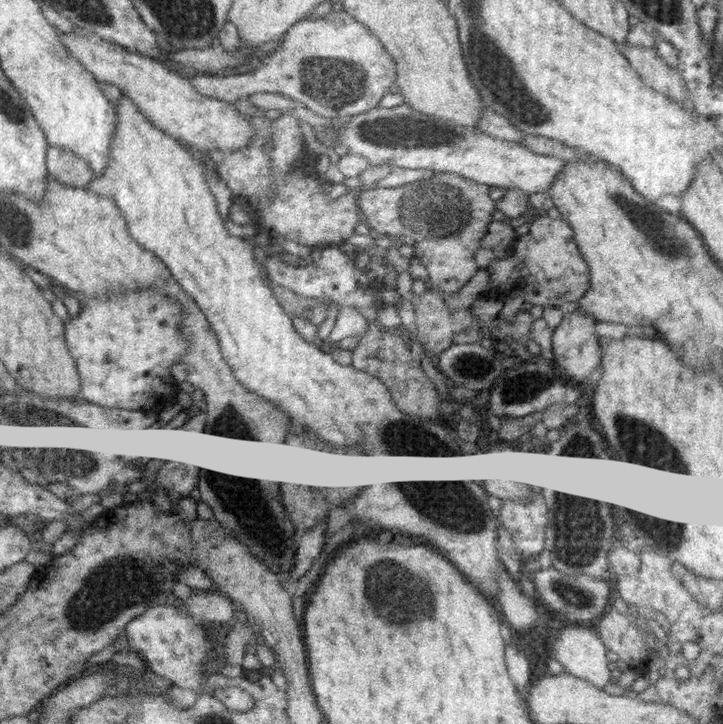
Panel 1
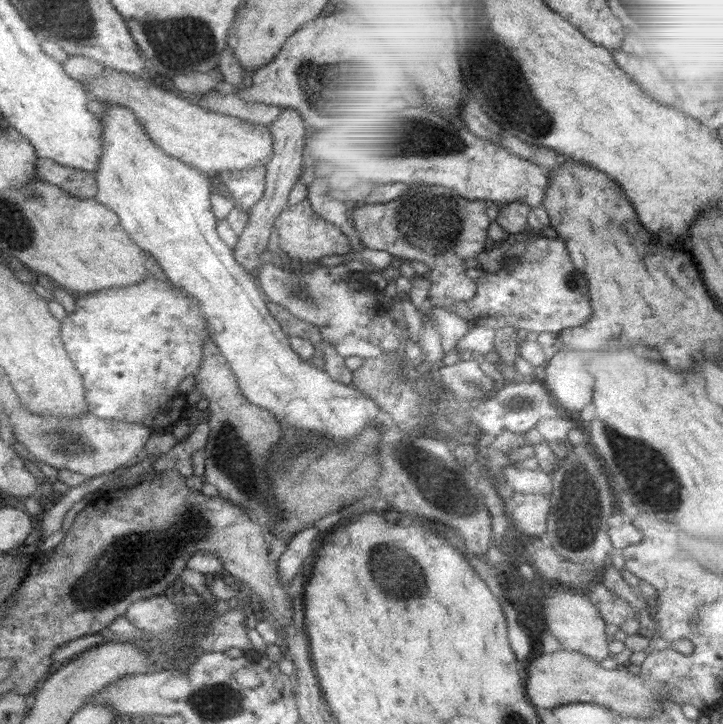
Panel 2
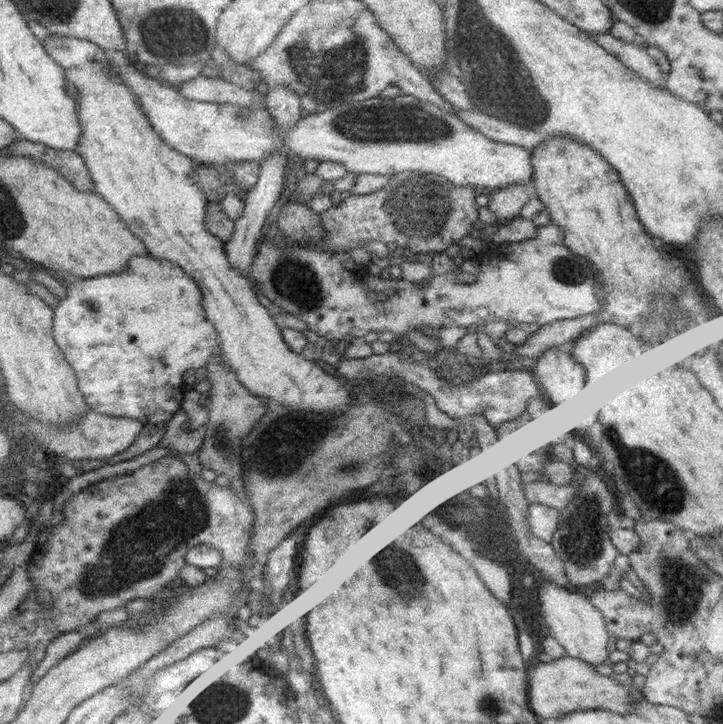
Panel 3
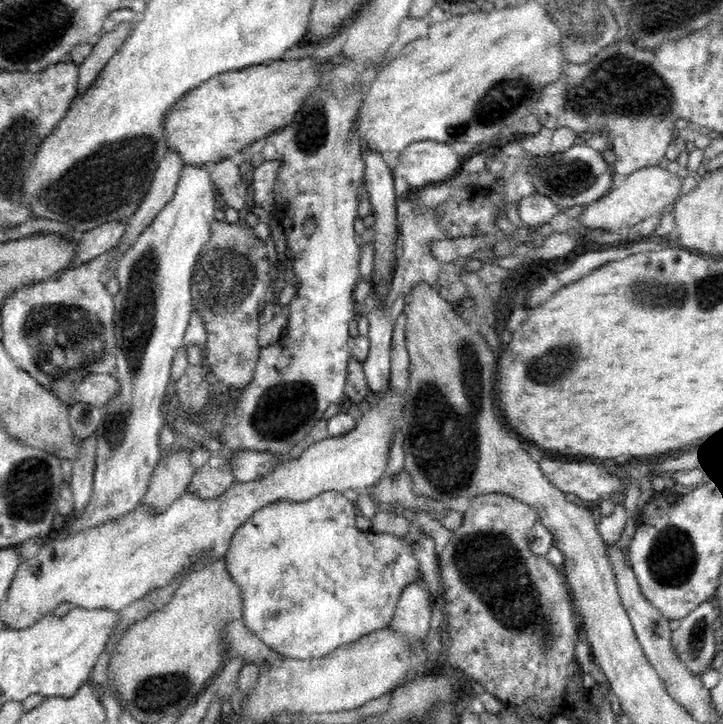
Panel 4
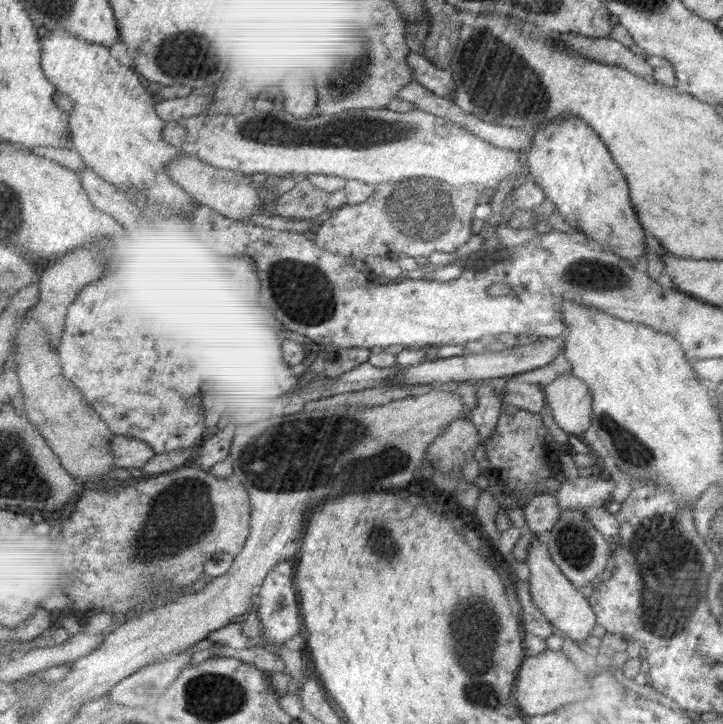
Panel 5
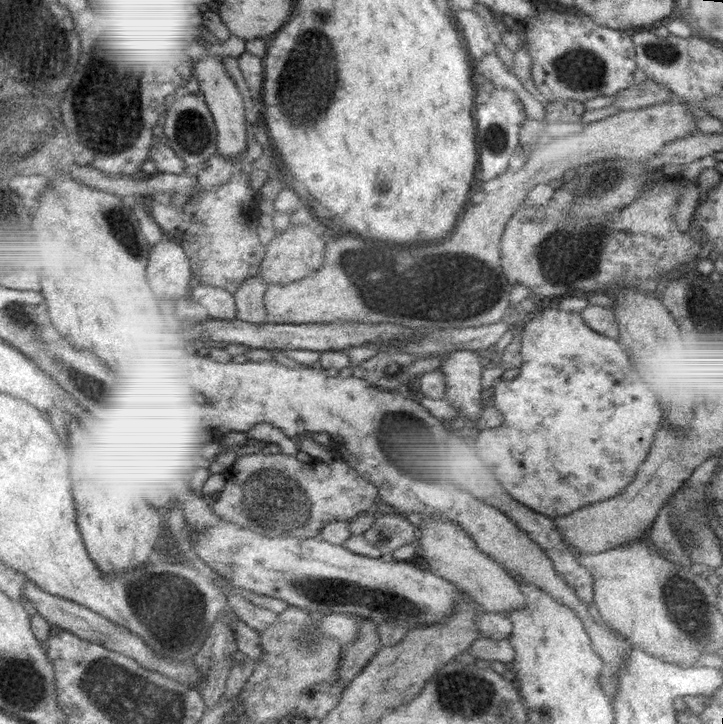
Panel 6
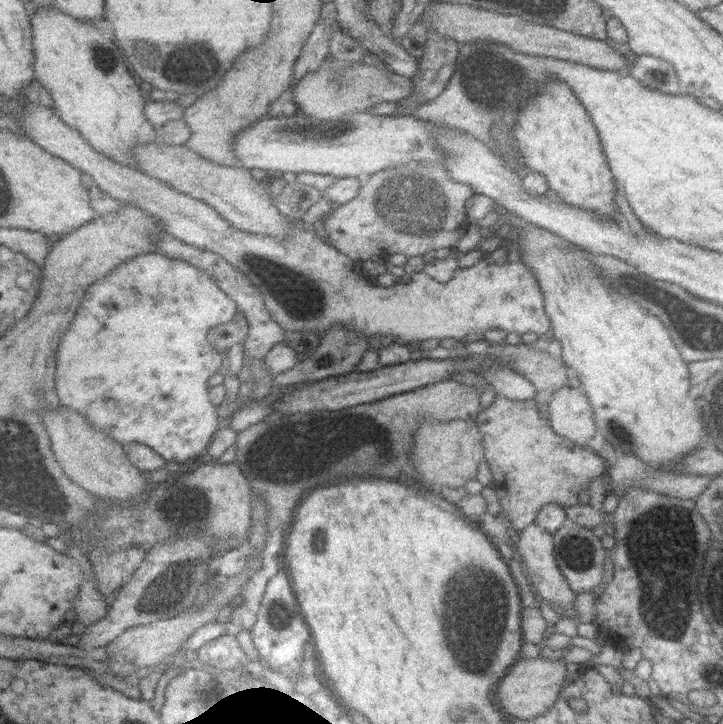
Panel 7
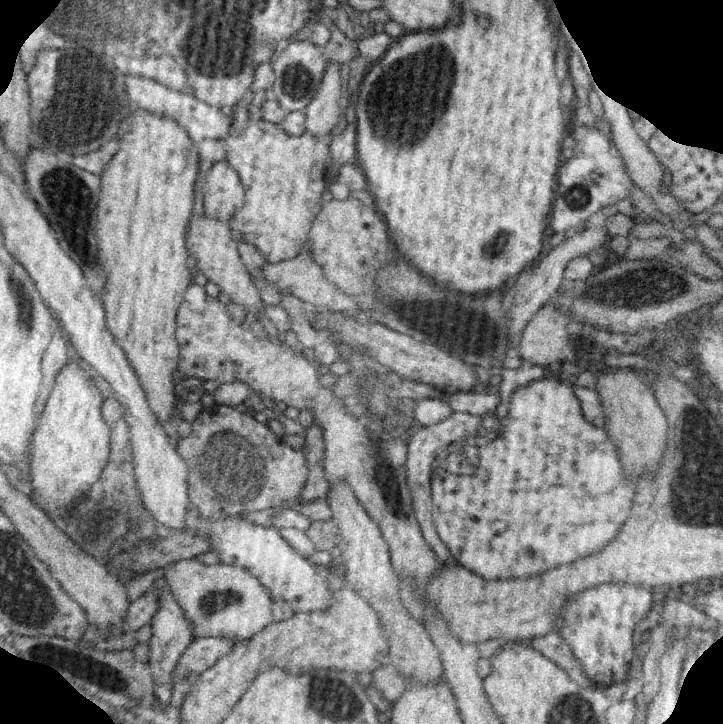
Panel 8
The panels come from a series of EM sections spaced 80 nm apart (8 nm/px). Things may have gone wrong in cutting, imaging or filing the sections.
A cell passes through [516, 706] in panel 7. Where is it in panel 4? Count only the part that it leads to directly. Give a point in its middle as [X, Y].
[704, 219]

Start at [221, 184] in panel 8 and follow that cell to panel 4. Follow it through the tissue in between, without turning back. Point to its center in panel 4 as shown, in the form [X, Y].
[423, 163]

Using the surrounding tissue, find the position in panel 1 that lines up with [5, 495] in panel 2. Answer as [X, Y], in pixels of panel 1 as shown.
[4, 509]

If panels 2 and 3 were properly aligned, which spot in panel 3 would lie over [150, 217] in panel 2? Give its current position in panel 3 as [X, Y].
[143, 208]

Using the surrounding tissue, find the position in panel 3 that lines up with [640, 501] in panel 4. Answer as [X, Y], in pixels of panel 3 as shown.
[269, 663]

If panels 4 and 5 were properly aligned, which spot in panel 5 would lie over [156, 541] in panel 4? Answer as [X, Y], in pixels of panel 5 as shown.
[154, 185]

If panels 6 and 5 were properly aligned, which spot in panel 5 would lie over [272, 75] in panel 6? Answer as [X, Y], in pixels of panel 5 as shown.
[511, 623]

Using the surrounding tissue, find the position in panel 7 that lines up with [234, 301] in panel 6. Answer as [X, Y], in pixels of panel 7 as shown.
[499, 394]

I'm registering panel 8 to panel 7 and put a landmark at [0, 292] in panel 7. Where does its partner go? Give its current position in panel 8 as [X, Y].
[617, 627]

